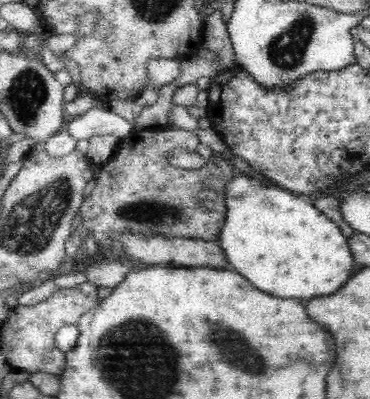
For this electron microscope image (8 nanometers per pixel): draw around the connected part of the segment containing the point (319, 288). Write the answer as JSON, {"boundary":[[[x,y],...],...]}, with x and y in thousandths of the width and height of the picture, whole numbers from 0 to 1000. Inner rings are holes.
{"boundary":[[[641,429],[641,441],[608,466],[611,549],[592,604],[622,672],[657,689],[689,722],[759,747],[830,754],[900,737],[949,692],[957,647],[943,604],[916,566],[851,521],[841,501],[816,501],[738,454],[703,451],[684,436]]]}

